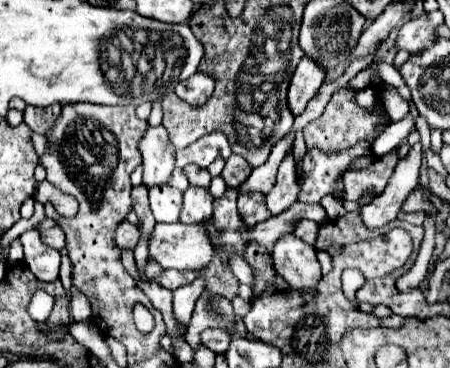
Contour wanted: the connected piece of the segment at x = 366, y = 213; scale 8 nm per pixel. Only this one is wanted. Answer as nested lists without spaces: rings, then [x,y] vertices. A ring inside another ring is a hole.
[[[415,143],[409,149],[407,157],[397,163],[395,173],[391,175],[385,191],[361,209],[361,217],[367,227],[381,227],[395,219],[395,215],[401,211],[401,203],[417,187],[421,157],[423,157],[423,145]]]

